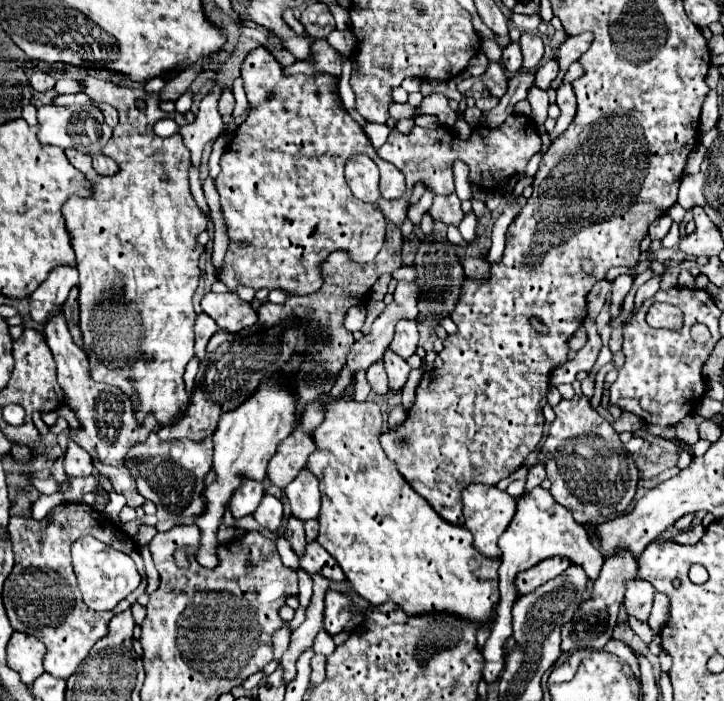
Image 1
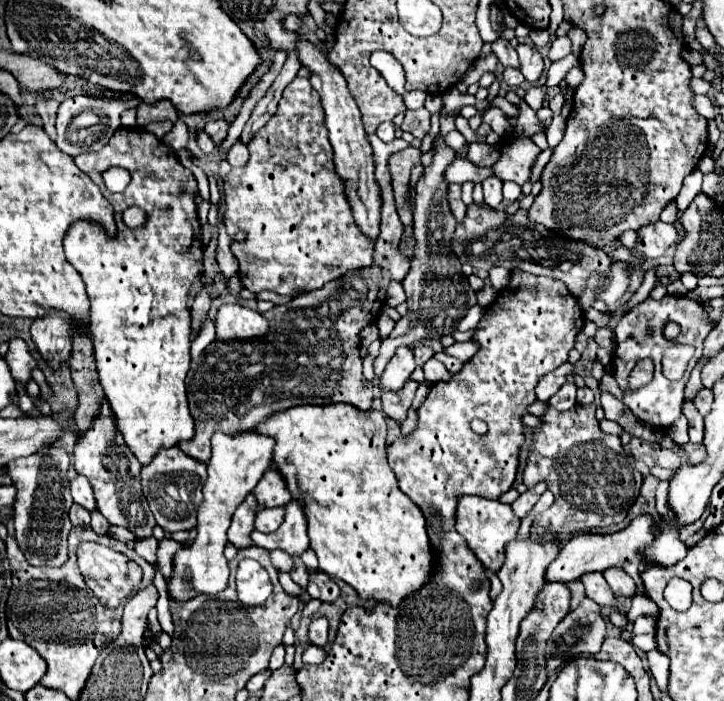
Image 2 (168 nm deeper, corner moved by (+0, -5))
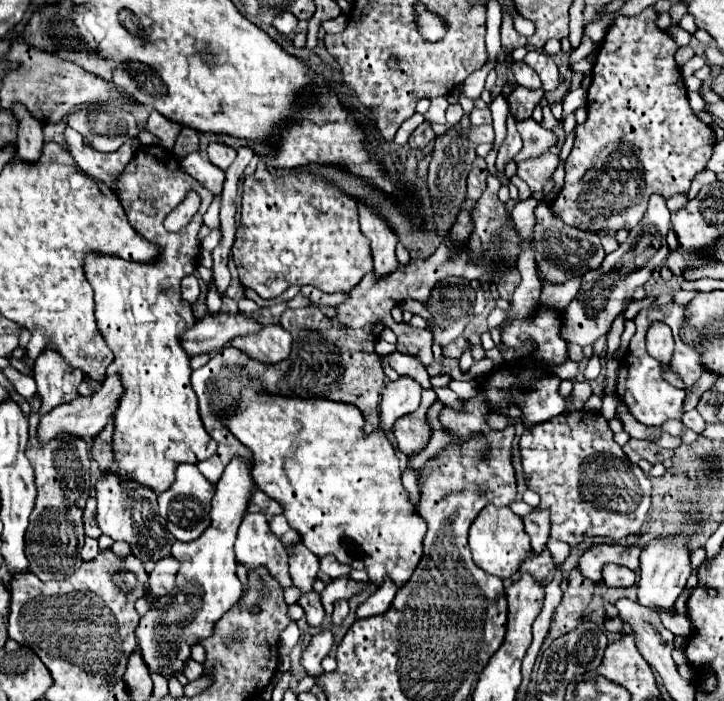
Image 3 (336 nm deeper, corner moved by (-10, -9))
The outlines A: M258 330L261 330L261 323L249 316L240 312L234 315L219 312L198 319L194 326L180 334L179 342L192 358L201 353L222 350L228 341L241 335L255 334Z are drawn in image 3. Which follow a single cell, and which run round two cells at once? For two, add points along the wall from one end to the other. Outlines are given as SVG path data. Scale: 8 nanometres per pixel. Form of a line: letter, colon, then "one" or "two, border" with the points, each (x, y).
A: one

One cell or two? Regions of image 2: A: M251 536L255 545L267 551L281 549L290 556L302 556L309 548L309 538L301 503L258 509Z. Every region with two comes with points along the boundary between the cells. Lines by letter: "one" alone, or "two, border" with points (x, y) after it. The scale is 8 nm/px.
A: two, border (285, 506), (283, 521), (273, 531), (262, 532), (255, 530)

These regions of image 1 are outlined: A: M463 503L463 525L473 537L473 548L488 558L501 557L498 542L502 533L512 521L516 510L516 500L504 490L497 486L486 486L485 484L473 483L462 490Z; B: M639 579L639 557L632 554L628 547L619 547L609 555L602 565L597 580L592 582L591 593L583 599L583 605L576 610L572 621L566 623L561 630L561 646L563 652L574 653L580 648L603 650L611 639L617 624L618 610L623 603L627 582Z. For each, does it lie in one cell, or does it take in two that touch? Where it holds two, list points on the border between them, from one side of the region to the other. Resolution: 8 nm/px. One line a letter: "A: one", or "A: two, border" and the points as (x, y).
A: one
B: one

